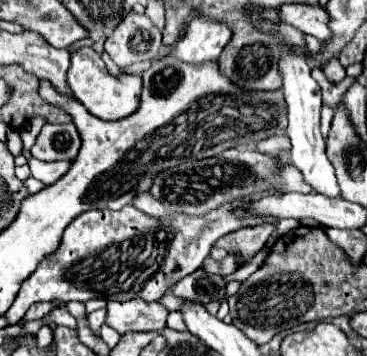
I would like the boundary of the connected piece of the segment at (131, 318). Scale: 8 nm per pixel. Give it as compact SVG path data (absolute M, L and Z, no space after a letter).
M131 299L123 303L109 301L107 325L119 335L127 331L157 331L165 327L169 311L161 303L143 303L143 299Z

